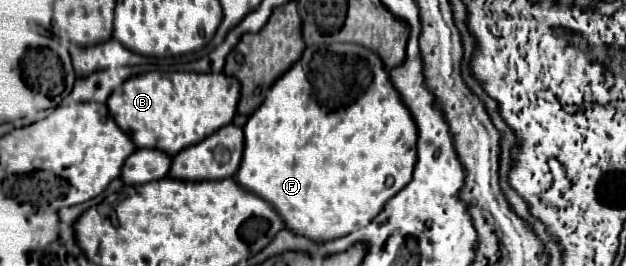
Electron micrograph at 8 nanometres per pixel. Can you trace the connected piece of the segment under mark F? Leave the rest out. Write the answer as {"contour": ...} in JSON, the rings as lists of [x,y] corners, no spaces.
{"contour":[[[333,43],[333,45],[309,45],[301,59],[287,71],[281,75],[281,79],[277,79],[265,97],[265,103],[261,103],[261,107],[249,117],[247,125],[245,125],[245,151],[243,151],[243,161],[241,167],[235,175],[235,179],[249,191],[261,195],[263,199],[267,199],[275,209],[279,209],[283,221],[287,227],[291,227],[293,231],[299,231],[299,235],[307,235],[309,239],[315,241],[327,241],[327,239],[337,239],[343,235],[349,235],[355,229],[361,229],[365,225],[369,225],[379,211],[383,209],[383,205],[395,197],[409,181],[413,175],[413,167],[417,163],[417,125],[415,119],[411,115],[411,111],[403,105],[399,91],[393,87],[391,77],[381,61],[381,57],[357,43]]]}

